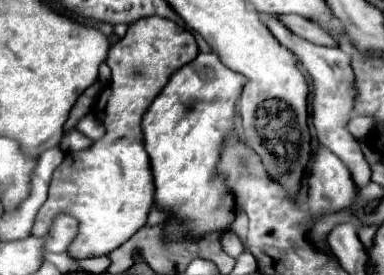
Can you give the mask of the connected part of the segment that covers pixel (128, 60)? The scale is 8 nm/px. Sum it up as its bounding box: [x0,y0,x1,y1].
[33,17,195,259]

